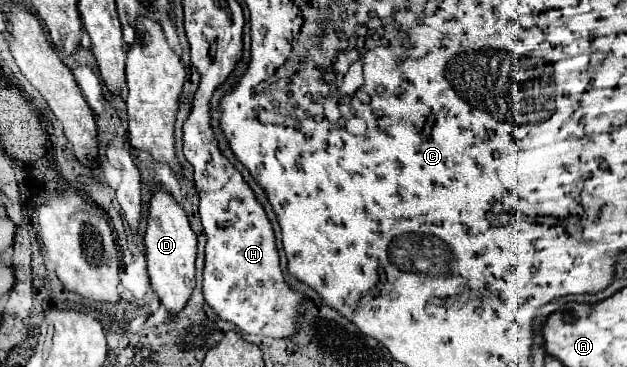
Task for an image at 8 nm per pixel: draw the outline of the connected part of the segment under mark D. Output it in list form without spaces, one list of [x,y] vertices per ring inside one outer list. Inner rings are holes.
[[[156,188],[148,204],[148,224],[146,224],[146,260],[148,274],[154,292],[160,302],[170,310],[170,314],[180,312],[194,290],[194,260],[196,260],[196,234],[190,228],[186,210],[168,194],[164,188]]]

